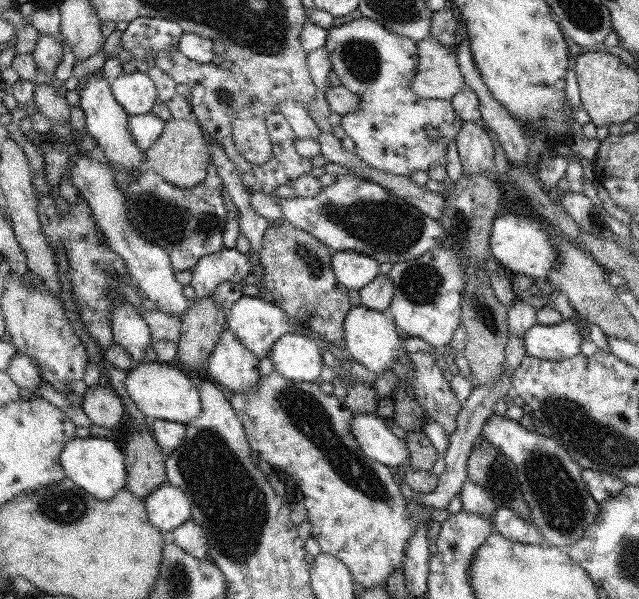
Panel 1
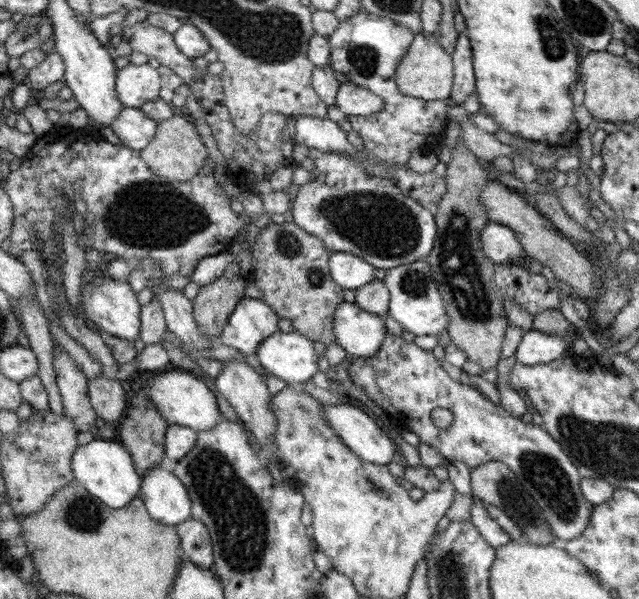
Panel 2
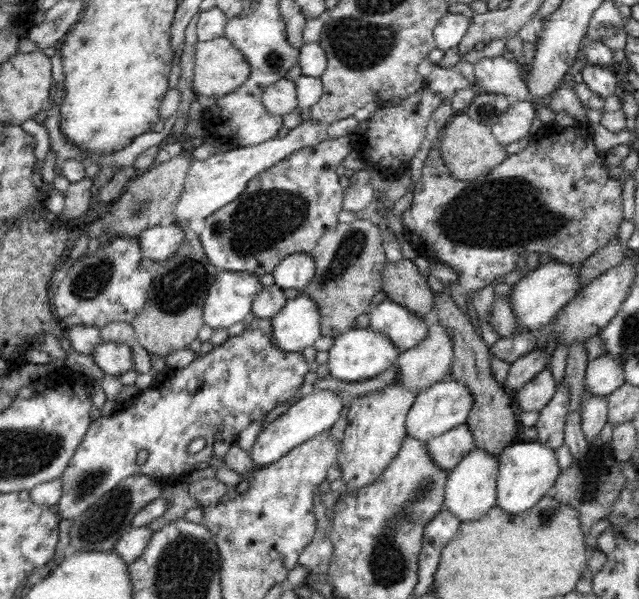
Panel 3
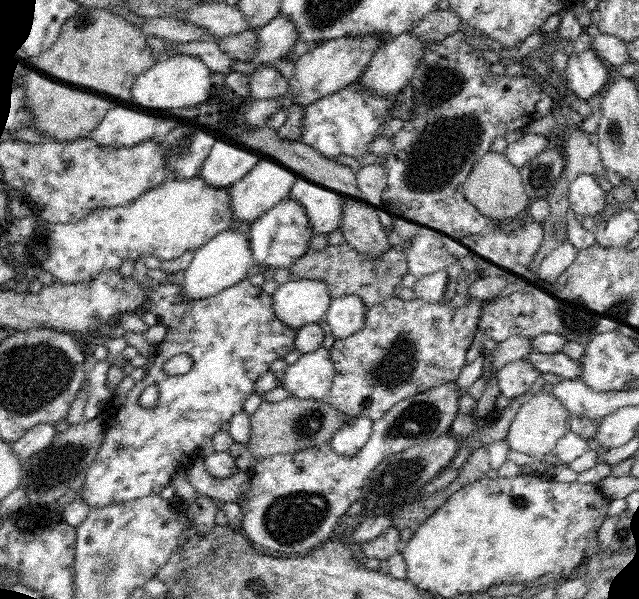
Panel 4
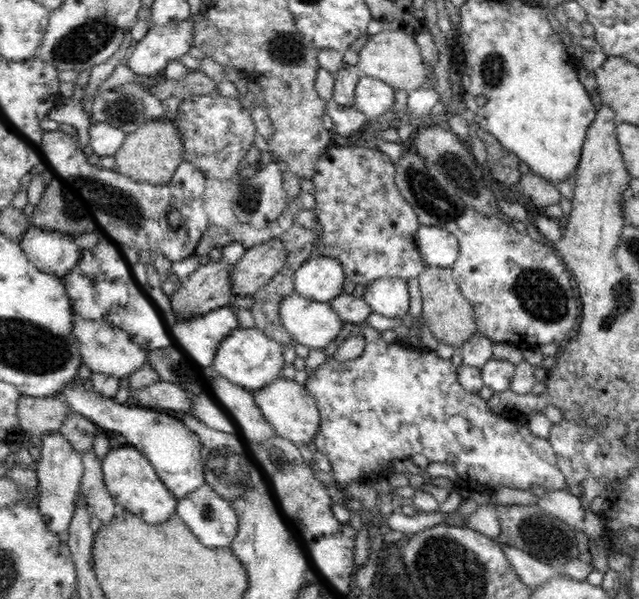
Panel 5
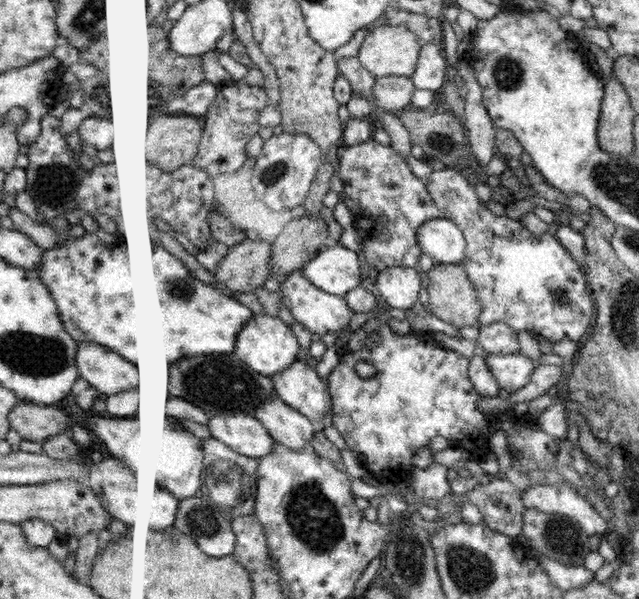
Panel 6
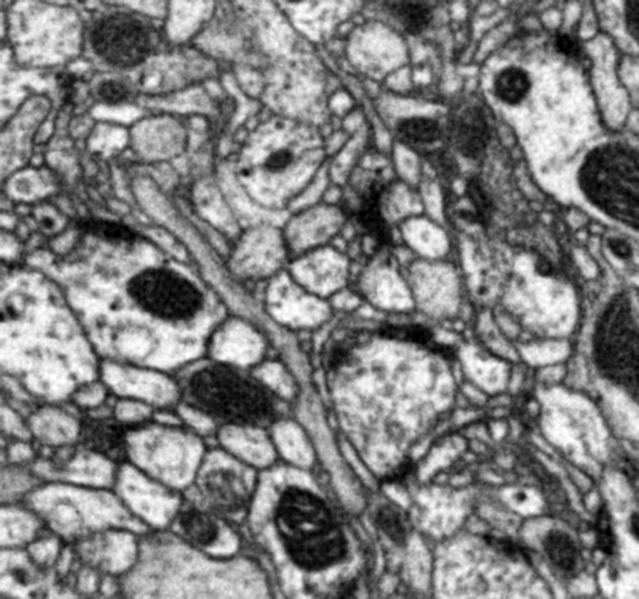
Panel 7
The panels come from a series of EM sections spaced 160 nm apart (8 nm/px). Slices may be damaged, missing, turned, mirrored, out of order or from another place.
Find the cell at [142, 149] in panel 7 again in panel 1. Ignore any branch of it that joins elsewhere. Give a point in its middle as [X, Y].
[181, 156]

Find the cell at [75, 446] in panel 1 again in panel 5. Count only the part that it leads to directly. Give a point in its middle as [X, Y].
[132, 479]

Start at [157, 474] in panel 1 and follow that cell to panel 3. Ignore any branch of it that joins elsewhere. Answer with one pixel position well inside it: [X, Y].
[491, 422]

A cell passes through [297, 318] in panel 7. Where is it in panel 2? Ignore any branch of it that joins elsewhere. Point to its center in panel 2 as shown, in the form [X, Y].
[360, 334]

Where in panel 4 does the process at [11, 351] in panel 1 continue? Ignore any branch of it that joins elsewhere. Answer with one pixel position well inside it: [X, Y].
[278, 38]

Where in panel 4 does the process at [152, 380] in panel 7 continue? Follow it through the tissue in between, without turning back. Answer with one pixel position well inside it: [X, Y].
[332, 66]

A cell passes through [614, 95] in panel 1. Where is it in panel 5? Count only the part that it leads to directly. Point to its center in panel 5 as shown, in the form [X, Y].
[636, 100]

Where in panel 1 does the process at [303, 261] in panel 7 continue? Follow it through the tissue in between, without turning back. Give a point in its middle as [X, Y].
[353, 270]

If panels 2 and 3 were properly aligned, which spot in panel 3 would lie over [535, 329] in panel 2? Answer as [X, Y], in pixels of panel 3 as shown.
[103, 329]

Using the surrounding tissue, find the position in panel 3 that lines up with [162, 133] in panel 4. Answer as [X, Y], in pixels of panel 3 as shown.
[436, 490]

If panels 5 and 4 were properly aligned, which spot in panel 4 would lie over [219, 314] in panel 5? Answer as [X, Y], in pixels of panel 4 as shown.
[336, 206]

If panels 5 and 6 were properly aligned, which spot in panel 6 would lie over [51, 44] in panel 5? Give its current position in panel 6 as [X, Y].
[49, 34]

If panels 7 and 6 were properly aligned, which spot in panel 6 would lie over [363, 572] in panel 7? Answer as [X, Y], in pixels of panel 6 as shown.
[368, 572]

